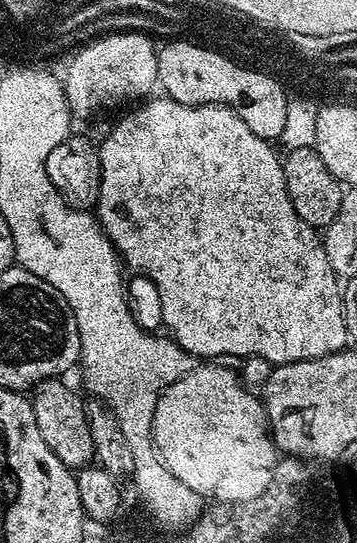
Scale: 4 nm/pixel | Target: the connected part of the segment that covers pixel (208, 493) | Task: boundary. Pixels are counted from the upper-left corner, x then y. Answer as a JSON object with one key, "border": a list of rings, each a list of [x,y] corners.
{"border":[[[197,365],[172,382],[159,395],[151,435],[162,464],[204,500],[215,499],[223,505],[248,503],[257,499],[275,481],[273,467],[277,449],[270,436],[266,408],[254,392],[244,388],[242,379],[233,369],[221,365]]]}

